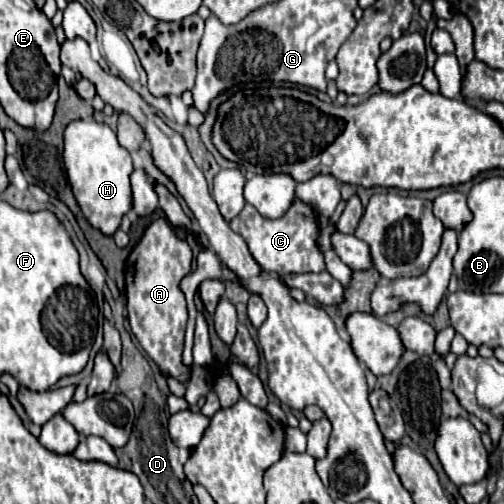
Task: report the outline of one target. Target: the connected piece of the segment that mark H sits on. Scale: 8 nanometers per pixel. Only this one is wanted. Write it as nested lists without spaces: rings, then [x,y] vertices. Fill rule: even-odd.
[[[72,120],[64,130],[62,160],[68,184],[82,214],[102,234],[112,236],[118,230],[122,216],[130,212],[132,190],[128,180],[134,170],[130,152],[118,144],[116,132],[110,130],[108,124],[96,120]]]

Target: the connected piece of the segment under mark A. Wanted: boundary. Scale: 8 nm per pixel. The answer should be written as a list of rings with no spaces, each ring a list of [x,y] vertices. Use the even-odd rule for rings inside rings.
[[[158,218],[146,228],[126,260],[126,298],[132,334],[136,334],[140,346],[158,364],[160,372],[180,382],[188,382],[192,374],[192,366],[182,362],[188,308],[180,290],[180,280],[192,270],[192,258],[190,244],[176,236],[174,226],[166,218]]]

